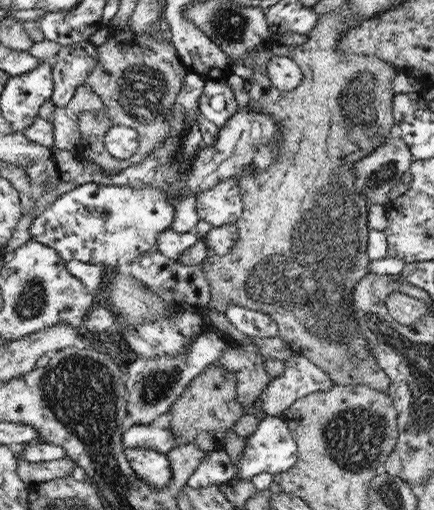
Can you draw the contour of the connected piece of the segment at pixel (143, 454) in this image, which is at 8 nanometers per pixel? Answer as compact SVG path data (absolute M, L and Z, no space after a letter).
M126 447L126 456L134 472L138 473L149 485L161 489L169 485L173 471L168 454L147 448Z

